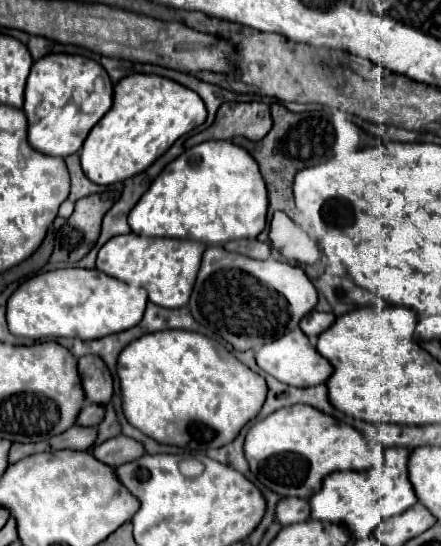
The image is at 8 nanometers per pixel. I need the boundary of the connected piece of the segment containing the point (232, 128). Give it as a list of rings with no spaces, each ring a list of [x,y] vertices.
[[[224,103],[212,127],[186,139],[186,147],[194,147],[210,139],[232,139],[246,137],[250,141],[260,141],[272,129],[270,107],[266,103]]]

